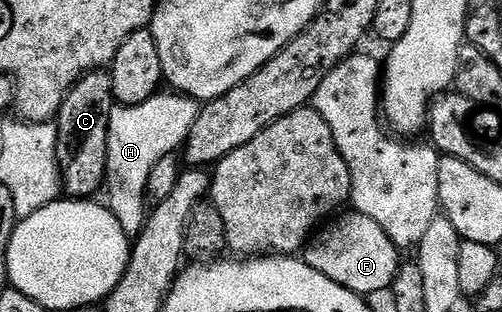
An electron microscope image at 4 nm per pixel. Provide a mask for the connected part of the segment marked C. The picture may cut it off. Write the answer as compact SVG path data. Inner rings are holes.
M109 71L89 72L68 90L56 117L58 129L58 168L61 191L75 200L90 200L106 183L108 120L116 101Z

